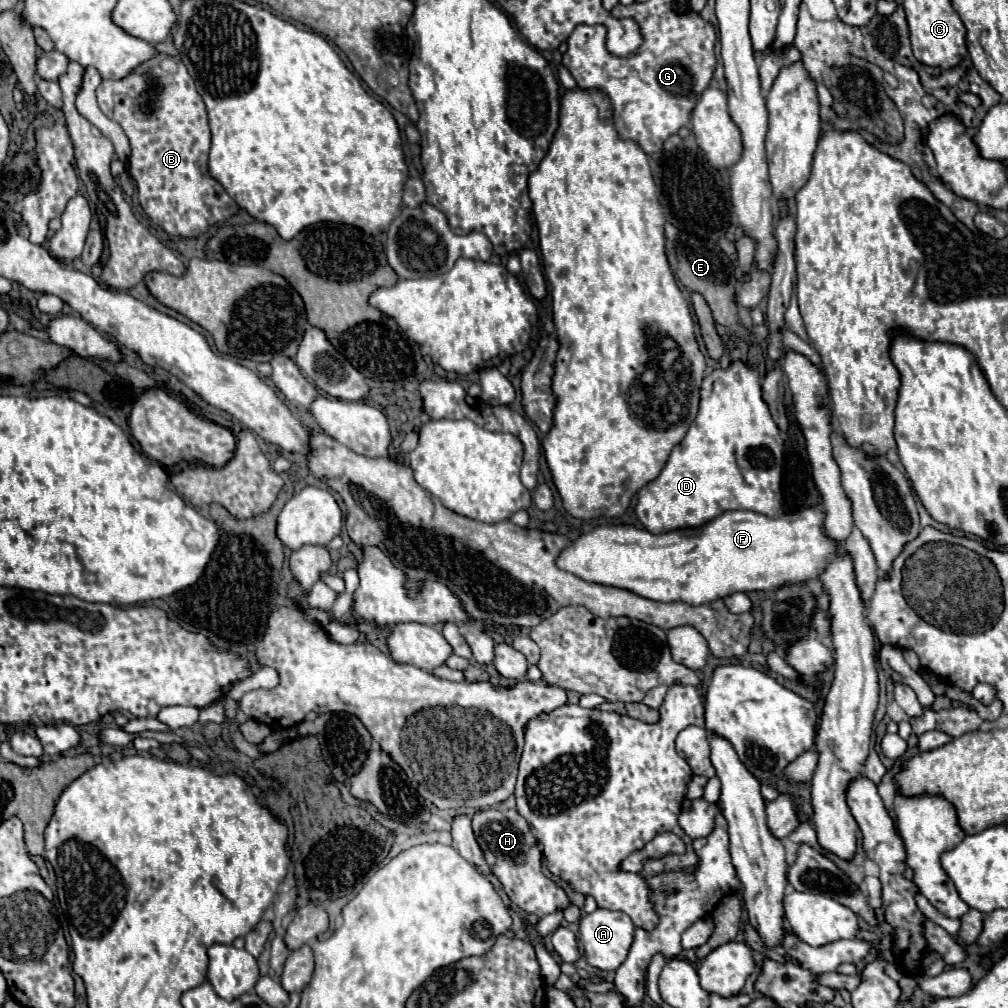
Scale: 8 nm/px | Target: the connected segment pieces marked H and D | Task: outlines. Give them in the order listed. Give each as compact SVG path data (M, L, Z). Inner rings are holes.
M476 810L472 816L472 828L476 834L476 840L484 852L484 858L488 860L492 874L502 882L504 892L508 898L526 914L534 914L538 918L564 910L570 906L570 898L564 888L560 888L554 880L544 876L542 872L542 852L530 834L528 822L512 812L512 810Z
M734 362L728 370L714 370L700 388L700 410L686 434L686 446L678 444L658 478L648 482L638 492L636 516L652 534L662 534L680 528L700 528L726 510L752 510L774 518L780 480L782 480L784 440L774 424L766 402L762 400L760 378L754 368L744 362Z

